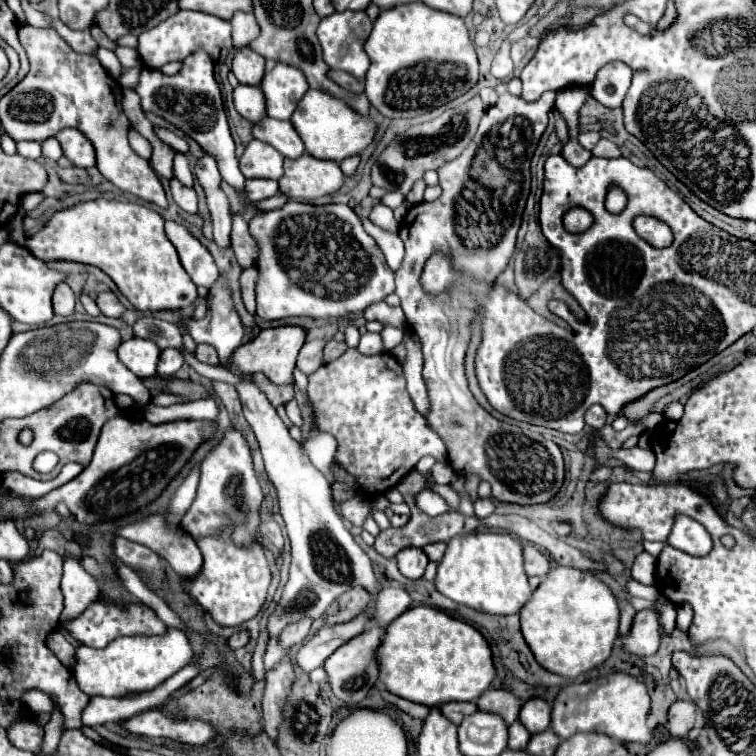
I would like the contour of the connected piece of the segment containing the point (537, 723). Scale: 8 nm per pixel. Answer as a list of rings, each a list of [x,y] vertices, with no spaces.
[[[530,698],[522,706],[518,720],[530,734],[544,732],[550,726],[550,704],[544,702],[542,698]]]

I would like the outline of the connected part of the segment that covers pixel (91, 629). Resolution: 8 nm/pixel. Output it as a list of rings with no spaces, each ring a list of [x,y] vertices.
[[[96,600],[92,602],[92,606],[88,606],[88,610],[78,616],[76,620],[72,620],[66,630],[76,638],[80,640],[82,644],[90,646],[90,648],[104,648],[110,640],[118,638],[118,636],[138,636],[138,634],[162,634],[164,632],[164,622],[158,620],[158,616],[154,614],[152,608],[148,606],[136,606],[136,604],[130,604],[126,608],[120,608],[118,604],[112,604],[112,602],[102,602],[102,600]]]

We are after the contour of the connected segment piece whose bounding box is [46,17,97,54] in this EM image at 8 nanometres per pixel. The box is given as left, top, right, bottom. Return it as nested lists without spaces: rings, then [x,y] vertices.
[[[46,18],[57,33],[70,44],[72,49],[79,53],[90,54],[96,50],[96,41],[91,36],[91,27],[84,31],[74,31],[68,28],[60,19]]]

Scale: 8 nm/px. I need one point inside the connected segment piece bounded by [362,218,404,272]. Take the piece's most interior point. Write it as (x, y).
(393, 249)

